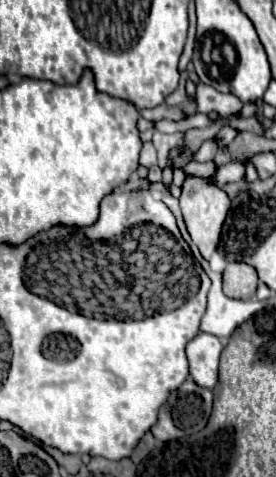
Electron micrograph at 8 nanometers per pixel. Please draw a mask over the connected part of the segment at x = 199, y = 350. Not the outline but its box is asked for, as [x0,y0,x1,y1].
[186,332,222,388]

